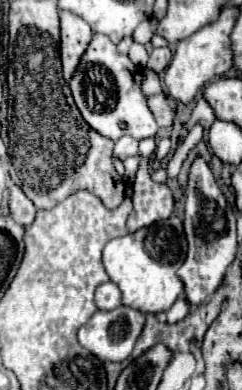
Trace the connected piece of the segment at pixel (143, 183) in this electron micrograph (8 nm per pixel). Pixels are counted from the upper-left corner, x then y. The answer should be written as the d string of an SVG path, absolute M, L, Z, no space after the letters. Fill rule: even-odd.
M154 140L140 142L140 168L134 180L134 210L128 216L128 230L136 232L138 228L150 226L158 220L170 218L174 210L174 196L166 184L158 184L150 178L150 158L154 154Z

